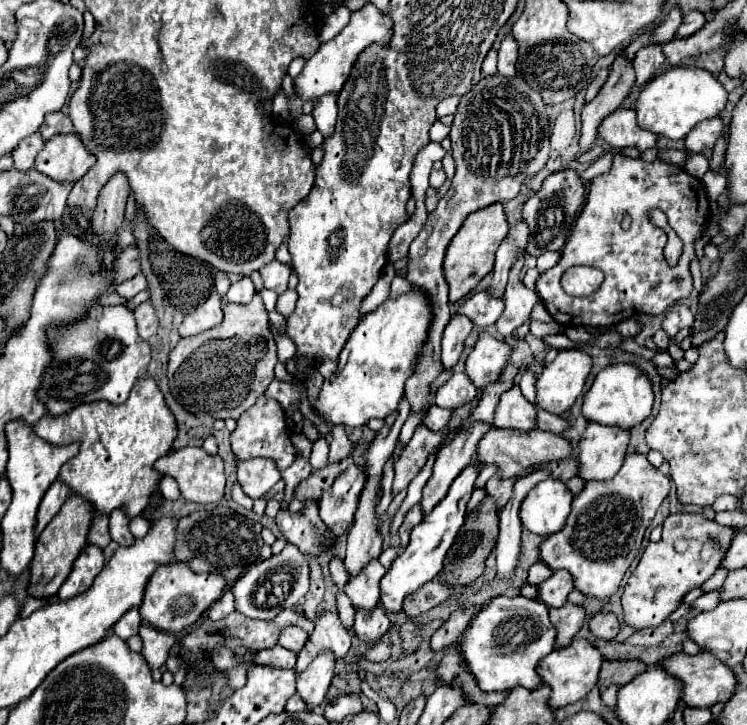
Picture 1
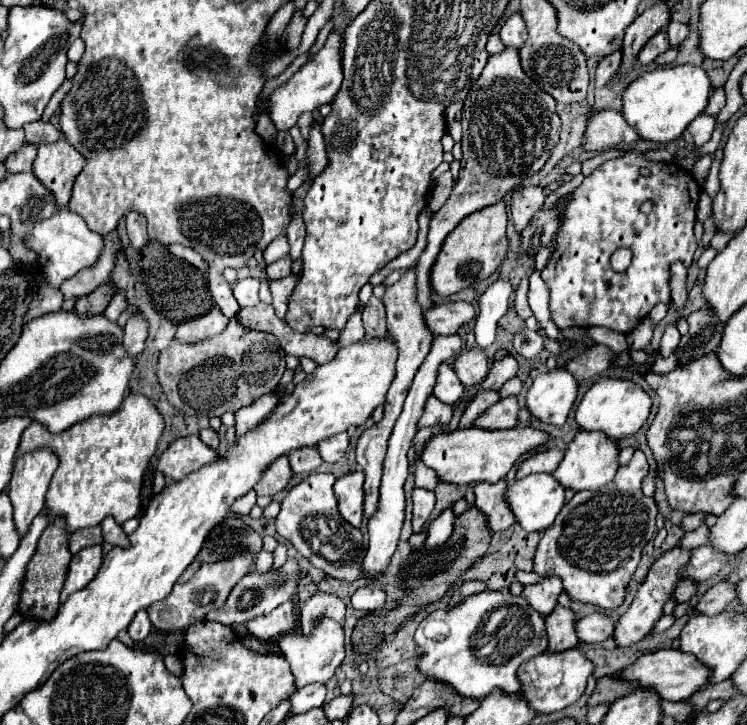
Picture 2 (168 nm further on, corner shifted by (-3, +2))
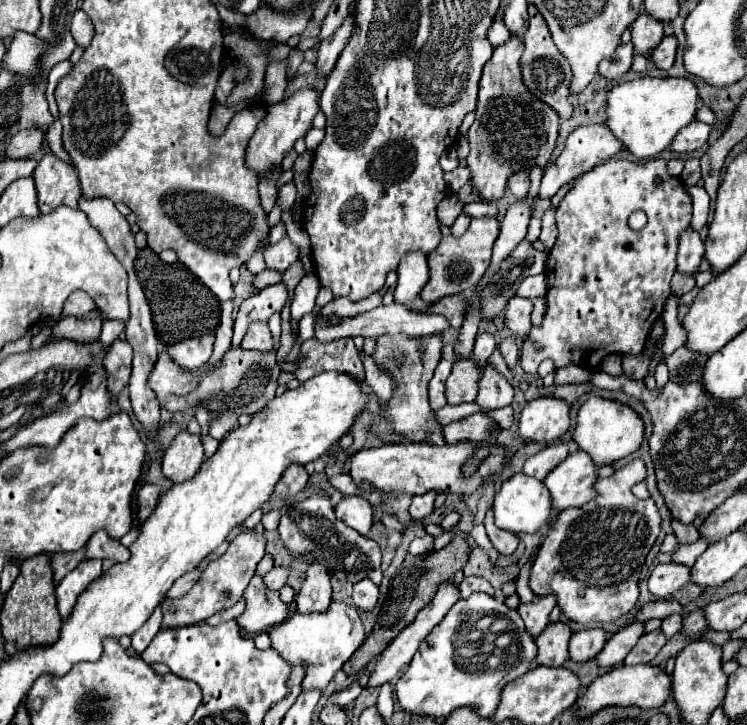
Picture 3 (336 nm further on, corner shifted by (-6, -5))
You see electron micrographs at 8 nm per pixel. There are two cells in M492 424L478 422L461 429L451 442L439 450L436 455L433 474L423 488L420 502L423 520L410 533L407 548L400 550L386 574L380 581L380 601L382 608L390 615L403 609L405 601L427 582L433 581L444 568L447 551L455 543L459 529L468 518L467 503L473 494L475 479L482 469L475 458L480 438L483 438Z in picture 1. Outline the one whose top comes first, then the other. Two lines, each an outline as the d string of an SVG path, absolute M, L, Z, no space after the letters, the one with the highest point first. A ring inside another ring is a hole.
M478 422L461 429L451 442L439 450L436 455L433 474L423 488L420 502L424 515L430 514L439 502L443 501L449 487L475 458L480 438L483 438L492 424Z
M476 458L455 478L449 487L449 492L442 502L435 506L430 514L424 515L423 520L410 533L410 542L407 548L400 550L386 574L380 581L380 601L382 608L390 615L403 609L405 601L427 582L433 581L444 568L447 551L455 543L459 529L468 518L466 515L467 503L473 494L475 479L482 469Z

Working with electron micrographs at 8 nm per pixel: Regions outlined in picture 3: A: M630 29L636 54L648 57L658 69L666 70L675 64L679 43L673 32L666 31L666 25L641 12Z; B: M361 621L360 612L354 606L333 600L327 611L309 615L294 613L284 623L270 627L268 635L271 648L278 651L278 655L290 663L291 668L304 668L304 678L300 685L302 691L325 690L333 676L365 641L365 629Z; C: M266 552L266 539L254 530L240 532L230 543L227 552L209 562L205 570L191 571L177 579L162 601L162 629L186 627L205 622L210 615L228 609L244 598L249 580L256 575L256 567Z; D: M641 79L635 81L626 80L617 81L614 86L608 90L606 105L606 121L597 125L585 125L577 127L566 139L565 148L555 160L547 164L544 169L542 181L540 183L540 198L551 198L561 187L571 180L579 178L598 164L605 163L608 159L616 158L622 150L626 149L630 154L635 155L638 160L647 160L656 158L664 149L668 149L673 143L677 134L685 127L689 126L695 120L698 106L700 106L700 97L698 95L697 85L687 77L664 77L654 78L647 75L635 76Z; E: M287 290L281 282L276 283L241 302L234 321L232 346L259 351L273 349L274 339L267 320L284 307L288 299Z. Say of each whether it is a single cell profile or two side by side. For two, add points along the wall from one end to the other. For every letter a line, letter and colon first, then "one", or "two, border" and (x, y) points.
A: two, border (665, 30), (657, 44), (649, 57)
B: one
C: two, border (202, 570), (197, 580), (184, 594), (178, 597), (166, 598)
D: two, border (604, 122), (615, 135), (625, 148)
E: two, border (266, 322), (264, 320), (252, 322), (247, 327), (239, 344), (240, 346)

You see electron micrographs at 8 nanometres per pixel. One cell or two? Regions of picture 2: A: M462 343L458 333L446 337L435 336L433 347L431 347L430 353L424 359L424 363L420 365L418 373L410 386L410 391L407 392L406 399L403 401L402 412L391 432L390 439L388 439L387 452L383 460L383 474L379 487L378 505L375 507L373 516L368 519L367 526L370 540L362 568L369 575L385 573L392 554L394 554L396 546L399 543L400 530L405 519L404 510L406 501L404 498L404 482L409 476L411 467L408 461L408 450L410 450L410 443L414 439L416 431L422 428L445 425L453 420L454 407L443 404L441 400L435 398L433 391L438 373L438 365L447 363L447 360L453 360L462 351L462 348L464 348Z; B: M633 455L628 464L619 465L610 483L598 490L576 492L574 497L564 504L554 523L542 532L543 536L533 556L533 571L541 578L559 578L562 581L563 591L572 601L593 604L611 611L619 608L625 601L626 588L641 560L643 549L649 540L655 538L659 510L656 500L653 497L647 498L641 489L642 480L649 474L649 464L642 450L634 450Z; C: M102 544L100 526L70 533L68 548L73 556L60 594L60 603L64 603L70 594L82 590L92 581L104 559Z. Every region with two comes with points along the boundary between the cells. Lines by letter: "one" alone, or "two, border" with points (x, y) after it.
A: two, border (432, 395), (423, 404), (421, 414), (417, 419), (418, 428)
B: one
C: two, border (100, 545), (87, 545), (73, 555)

